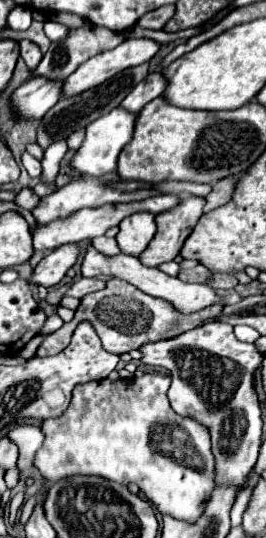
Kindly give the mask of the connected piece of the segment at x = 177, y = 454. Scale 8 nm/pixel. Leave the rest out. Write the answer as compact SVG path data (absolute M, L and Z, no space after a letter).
M143 374L127 380L95 380L75 386L71 392L71 404L59 418L47 418L41 422L45 434L43 446L35 454L35 468L49 482L69 478L73 474L93 474L119 484L135 482L141 492L157 506L161 514L169 514L177 520L195 522L203 514L203 506L213 490L213 464L209 432L205 426L191 418L181 418L173 412L167 400L171 378L163 374Z

